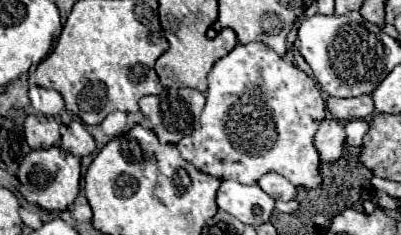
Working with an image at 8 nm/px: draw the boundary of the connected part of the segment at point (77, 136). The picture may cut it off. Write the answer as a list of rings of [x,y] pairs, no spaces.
[[[71,121],[69,125],[65,125],[59,145],[75,157],[85,157],[95,151],[95,141],[81,121]]]

